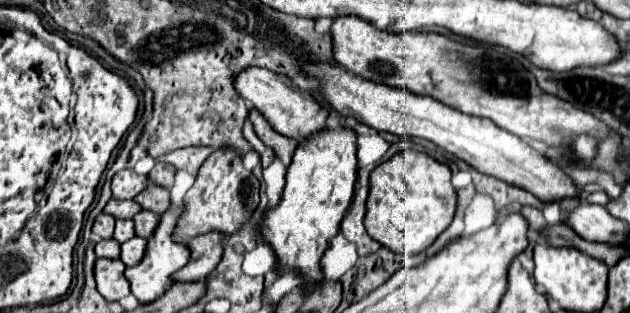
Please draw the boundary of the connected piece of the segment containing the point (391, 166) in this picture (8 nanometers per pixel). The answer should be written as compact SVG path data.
M404 149L370 175L370 197L366 203L366 231L382 247L398 255L416 255L426 251L434 239L452 223L456 213L456 189L452 187L448 165Z

